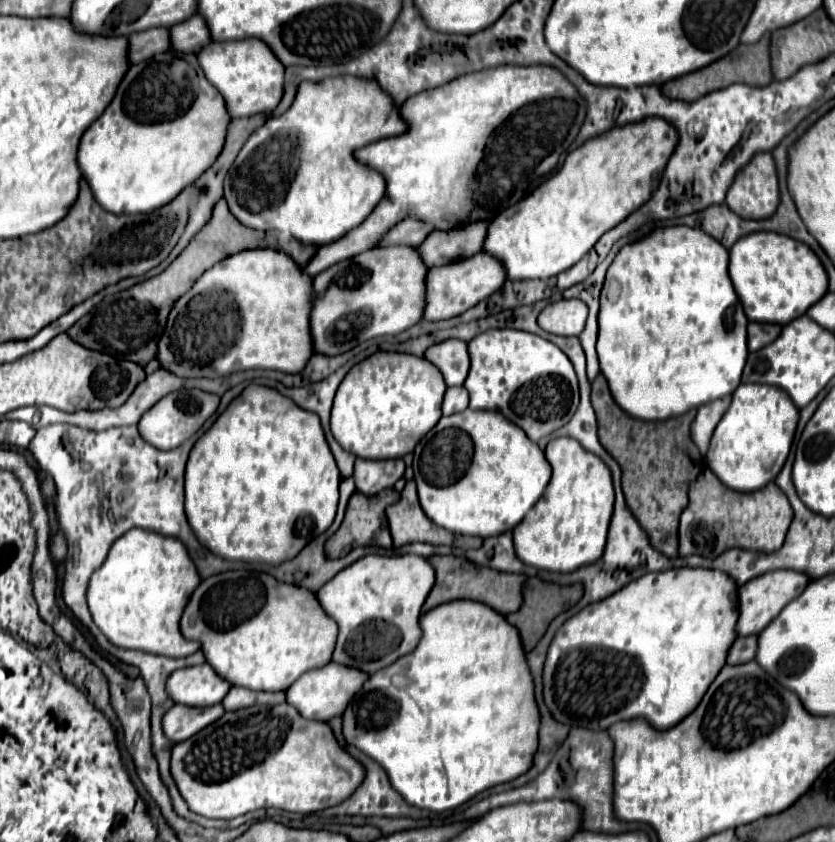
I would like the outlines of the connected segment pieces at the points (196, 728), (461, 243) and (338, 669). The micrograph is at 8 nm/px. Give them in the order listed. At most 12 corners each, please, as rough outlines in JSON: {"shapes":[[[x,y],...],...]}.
{"shapes":[[[221,703],[211,709],[173,705],[163,731],[181,743],[217,721]],[[489,221],[433,231],[417,247],[427,267],[483,249]],[[329,661],[303,673],[287,701],[305,719],[329,721],[367,673]]]}

